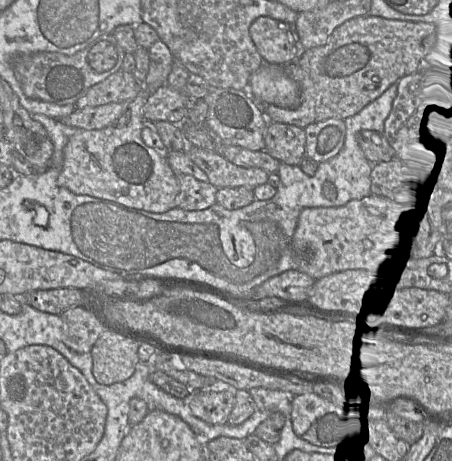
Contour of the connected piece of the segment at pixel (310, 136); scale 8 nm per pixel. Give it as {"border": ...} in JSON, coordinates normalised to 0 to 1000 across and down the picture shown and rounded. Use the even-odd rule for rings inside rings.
{"border":[[[723,258],[684,269],[673,278],[675,338],[701,354],[710,354],[743,338],[757,323],[765,275],[757,258]]]}

